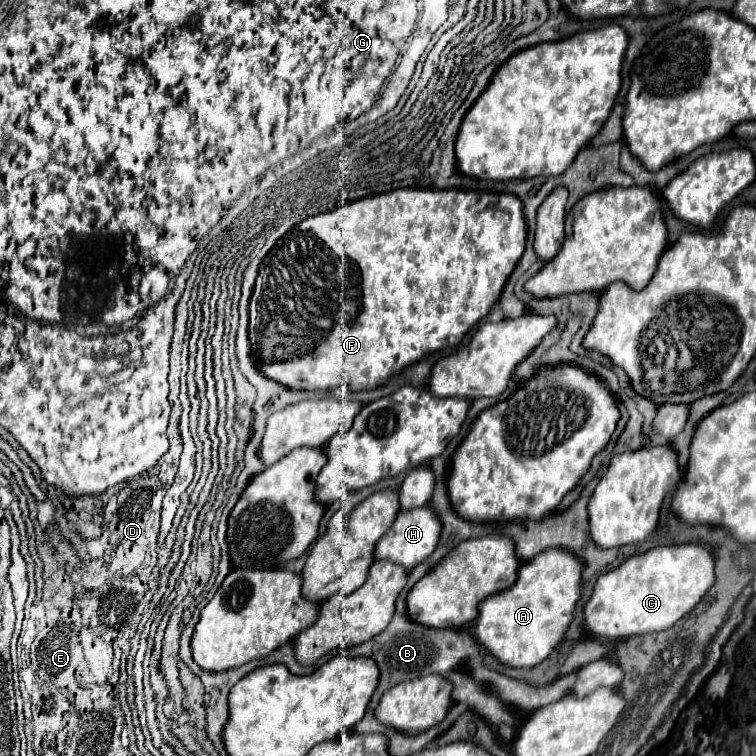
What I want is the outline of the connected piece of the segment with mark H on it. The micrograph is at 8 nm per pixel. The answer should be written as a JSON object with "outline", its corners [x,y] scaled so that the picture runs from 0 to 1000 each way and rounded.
{"outline":[[[567,668],[560,673],[528,676],[517,700],[499,716],[496,739],[512,739],[512,742],[520,742],[536,753],[546,753],[549,747],[554,747],[557,742],[562,742],[573,731],[573,726],[581,716],[581,708],[583,708],[583,689]]]}

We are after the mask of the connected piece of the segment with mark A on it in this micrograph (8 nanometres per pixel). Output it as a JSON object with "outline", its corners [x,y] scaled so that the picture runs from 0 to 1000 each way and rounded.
{"outline":[[[724,726],[692,745],[673,779],[657,782],[634,798],[634,813],[623,829],[626,843],[671,882],[705,882],[724,872],[745,845],[766,792],[771,745],[745,726]]]}

